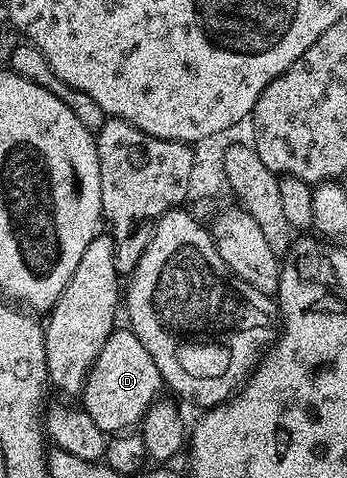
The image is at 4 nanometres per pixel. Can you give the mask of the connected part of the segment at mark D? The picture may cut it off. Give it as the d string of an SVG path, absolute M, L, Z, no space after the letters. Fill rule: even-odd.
M117 327L103 343L95 363L89 369L79 401L85 413L95 419L95 427L107 435L117 435L140 426L145 412L162 396L161 389L161 372L159 367L155 367L155 359L151 359L147 347L139 343L132 329Z

